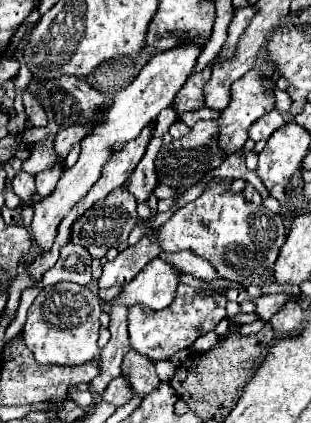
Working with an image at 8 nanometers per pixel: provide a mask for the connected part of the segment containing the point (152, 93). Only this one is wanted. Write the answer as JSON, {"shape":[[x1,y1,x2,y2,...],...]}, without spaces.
{"shape":[[186,44,186,46,172,48,168,52,160,52,160,54,152,56,148,60,148,64,140,70,140,74,132,80,132,84,128,84,126,88,122,88,114,96,114,102,108,108,104,120,96,128,92,128,92,132,80,142,80,158,72,168,62,172,62,178,56,186,56,192,52,192,52,196,48,196,48,198,34,204,34,220,32,220,30,230,32,230,34,242,40,248,44,248,44,250,50,248,52,240,56,238,56,228,58,228,60,220,96,184,96,180,100,178,104,166,108,164,108,160,116,152,114,144,116,142,126,144,126,142,134,140,144,126,148,126,152,120,156,120,156,116,172,104,172,100,176,98,176,92,184,86,188,76,192,76,192,70,196,68,200,52,202,52,202,48,198,48,198,44]]}

